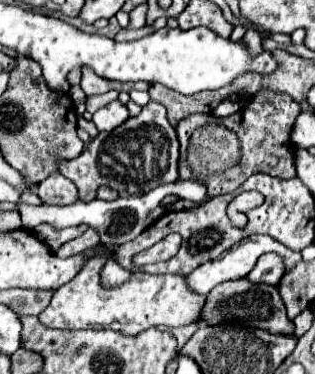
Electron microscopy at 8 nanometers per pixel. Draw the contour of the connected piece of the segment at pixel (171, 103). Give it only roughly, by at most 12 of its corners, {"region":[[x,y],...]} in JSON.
{"region":[[163,85],[149,95],[163,103],[169,123],[201,113],[201,93],[179,95]]}

